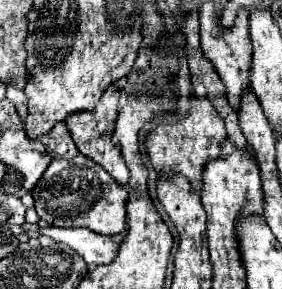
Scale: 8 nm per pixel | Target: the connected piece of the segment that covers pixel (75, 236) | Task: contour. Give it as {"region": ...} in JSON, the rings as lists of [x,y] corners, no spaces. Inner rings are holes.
{"region":[[[50,225],[46,229],[40,229],[40,233],[52,237],[56,243],[68,245],[88,265],[108,265],[110,261],[114,261],[114,257],[118,253],[118,243],[114,243],[110,237],[96,235],[96,233],[92,233],[90,229],[84,229],[84,227],[60,229],[60,227]]]}

